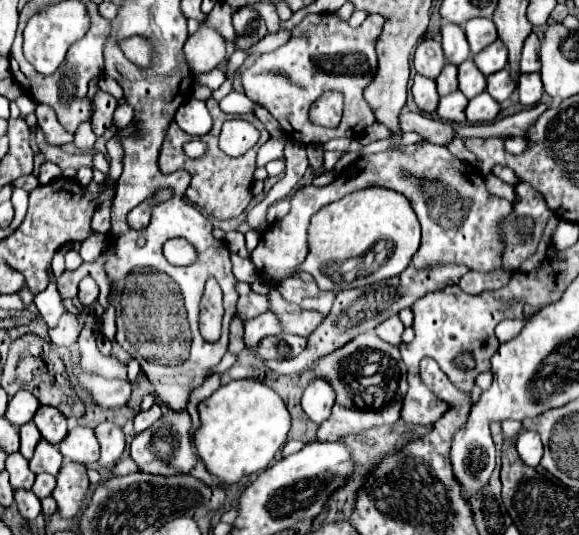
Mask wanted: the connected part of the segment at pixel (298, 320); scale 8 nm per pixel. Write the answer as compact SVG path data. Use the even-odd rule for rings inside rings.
M274 286L270 288L268 296L270 296L270 310L280 318L280 322L284 324L284 332L288 332L288 334L298 334L298 336L306 338L324 320L324 316L320 312L304 310L304 308L298 308L298 304L290 304L290 302L282 300L282 296L278 294L278 290Z

